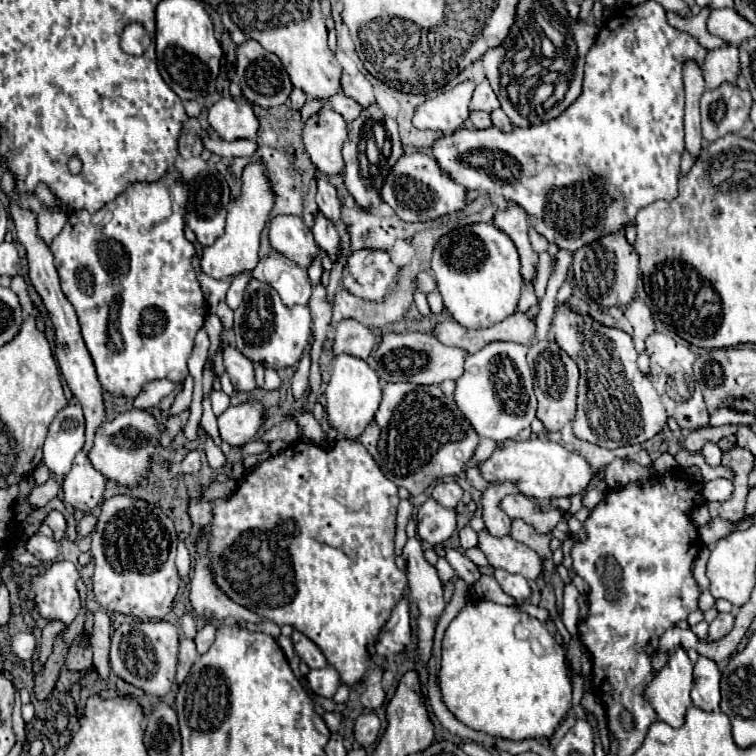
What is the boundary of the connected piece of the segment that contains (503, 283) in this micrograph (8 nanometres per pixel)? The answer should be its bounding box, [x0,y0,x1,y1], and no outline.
[431,222,523,328]

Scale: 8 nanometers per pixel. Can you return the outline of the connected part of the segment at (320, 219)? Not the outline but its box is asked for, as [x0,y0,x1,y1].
[311,212,339,260]

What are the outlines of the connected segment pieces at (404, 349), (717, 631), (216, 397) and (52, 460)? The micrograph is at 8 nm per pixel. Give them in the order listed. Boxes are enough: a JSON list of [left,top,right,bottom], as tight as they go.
[[373,332,465,384],[705,612,735,642],[210,390,230,416],[43,402,85,478]]

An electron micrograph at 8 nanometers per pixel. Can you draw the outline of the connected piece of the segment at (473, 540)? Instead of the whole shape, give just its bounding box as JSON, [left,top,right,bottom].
[459,526,477,550]

